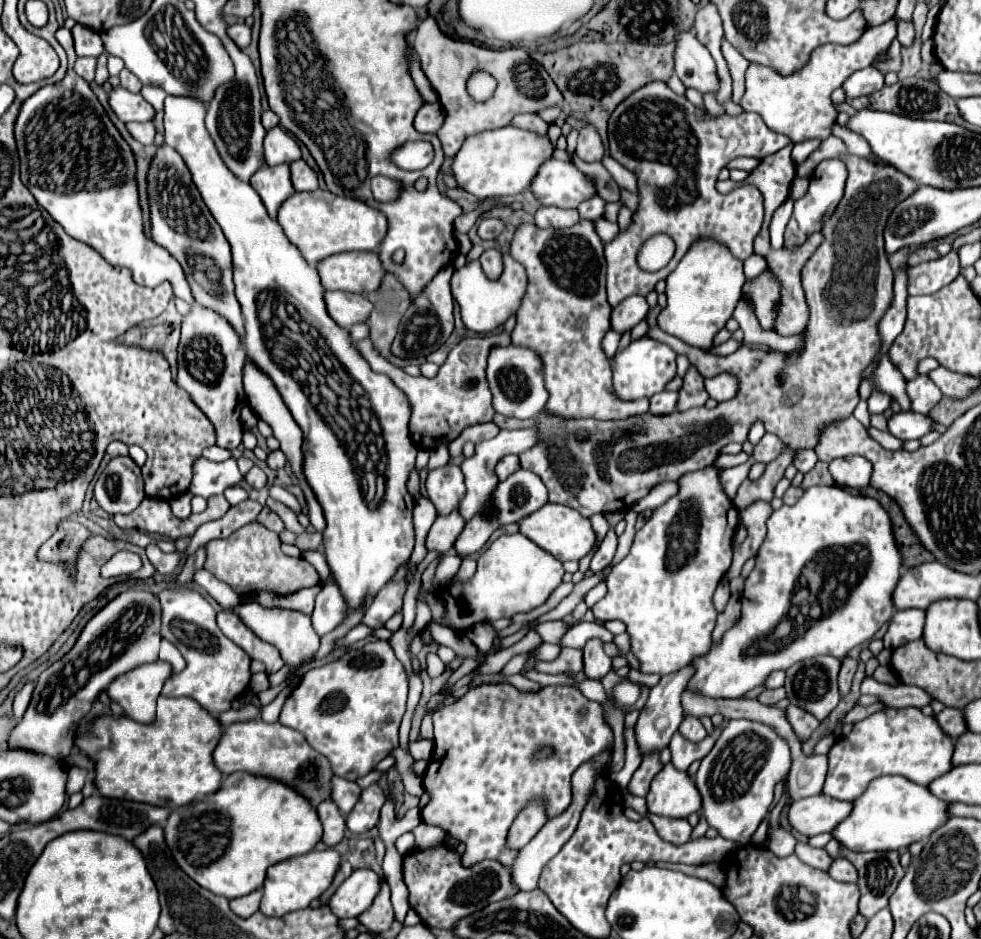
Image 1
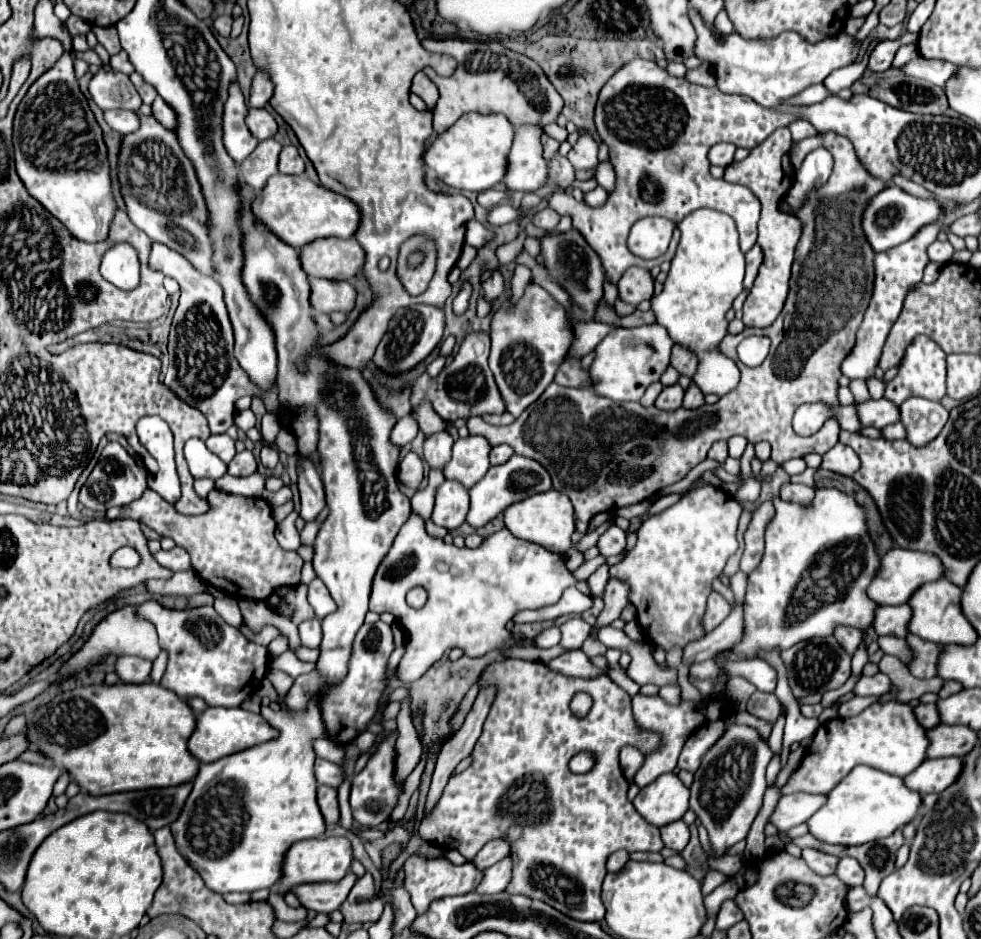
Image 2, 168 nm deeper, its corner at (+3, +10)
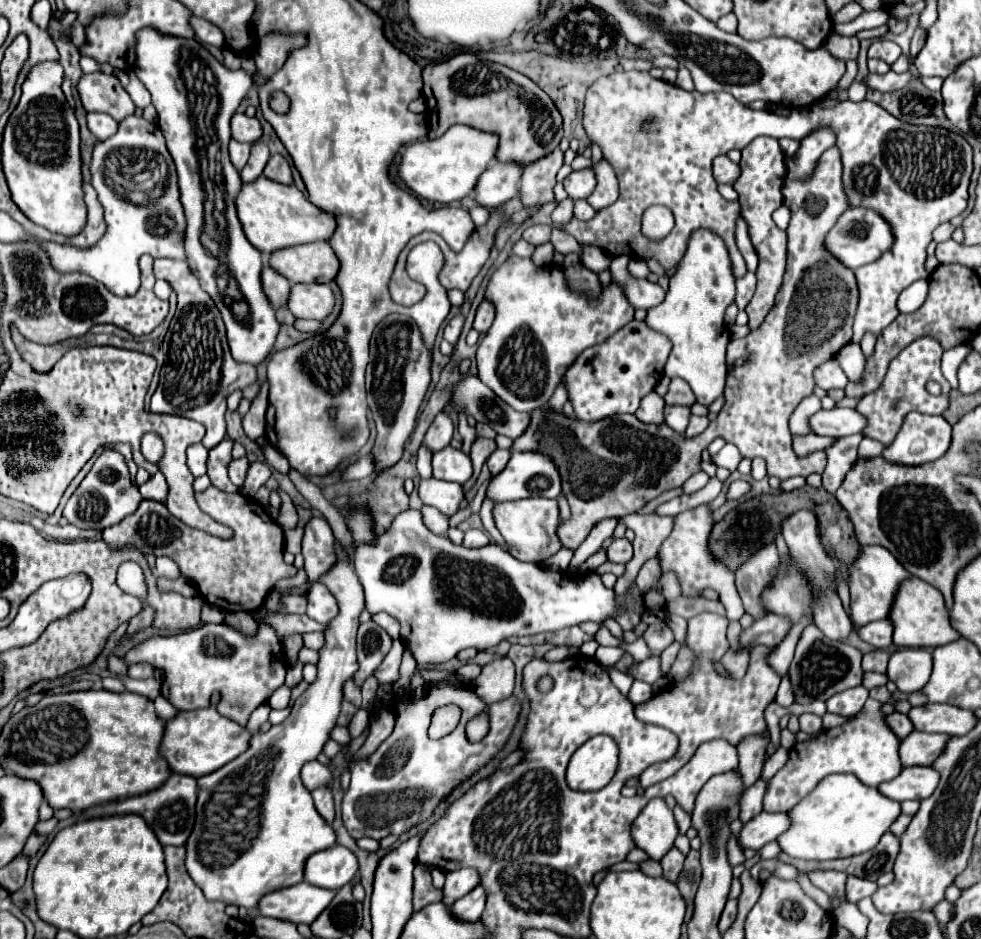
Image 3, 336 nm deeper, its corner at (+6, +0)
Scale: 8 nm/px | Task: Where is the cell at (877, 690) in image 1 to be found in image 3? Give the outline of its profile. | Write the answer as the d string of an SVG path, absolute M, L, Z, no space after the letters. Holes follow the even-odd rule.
M855 686L851 690L843 690L835 696L831 696L825 704L827 704L827 712L831 714L839 714L839 716L853 716L859 714L865 700L869 696L869 690L863 686Z

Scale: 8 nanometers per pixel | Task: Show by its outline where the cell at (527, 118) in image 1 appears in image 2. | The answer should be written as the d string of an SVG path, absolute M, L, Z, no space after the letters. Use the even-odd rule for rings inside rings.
M522 124L516 128L510 152L510 170L504 178L510 190L536 192L548 182L548 162L542 152L542 126Z

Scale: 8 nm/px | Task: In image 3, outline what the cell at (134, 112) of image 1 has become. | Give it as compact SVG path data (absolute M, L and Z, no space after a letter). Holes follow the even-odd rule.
M103 72L83 74L77 84L77 92L87 112L107 112L117 122L135 112L133 100L115 76L107 76Z

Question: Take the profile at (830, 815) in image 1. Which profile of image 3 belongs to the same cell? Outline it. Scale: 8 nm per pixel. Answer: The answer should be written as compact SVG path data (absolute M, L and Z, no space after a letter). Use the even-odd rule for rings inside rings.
M761 812L755 818L751 818L749 822L743 824L741 832L739 832L739 846L743 850L753 848L759 850L761 846L765 846L767 842L775 840L779 834L783 834L787 830L787 814L785 812L777 812L777 814L767 814Z

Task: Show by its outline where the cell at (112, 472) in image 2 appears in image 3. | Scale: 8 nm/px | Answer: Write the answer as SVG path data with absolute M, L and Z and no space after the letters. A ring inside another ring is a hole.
M105 450L93 464L91 472L85 476L85 480L79 484L79 488L73 492L69 498L63 518L77 526L77 528L93 528L93 530L103 530L109 528L117 522L121 522L125 516L133 514L141 502L141 494L137 486L131 484L129 468L125 464L125 458L117 454L115 450Z

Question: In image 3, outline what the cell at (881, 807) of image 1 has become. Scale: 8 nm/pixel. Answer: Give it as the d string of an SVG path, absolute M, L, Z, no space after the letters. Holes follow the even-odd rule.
M831 774L831 776L825 776L801 802L797 802L787 812L787 816L791 818L791 826L777 838L777 844L781 846L781 852L789 854L791 858L803 858L803 860L847 858L847 856L855 856L859 852L867 852L875 848L883 832L889 830L889 826L895 822L899 814L901 814L899 802L885 798L877 788L869 788L861 784L851 774Z

